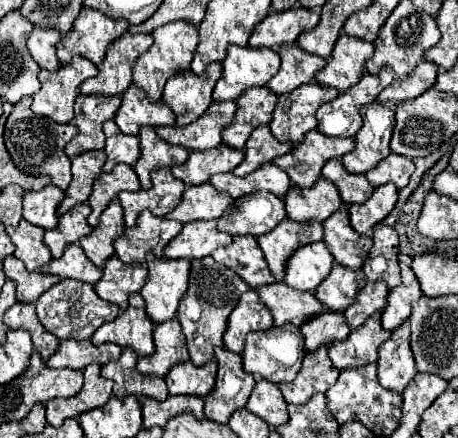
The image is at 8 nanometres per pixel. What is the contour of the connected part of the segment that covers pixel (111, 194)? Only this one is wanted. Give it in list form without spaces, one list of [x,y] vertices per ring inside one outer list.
[[[118,164],[110,174],[102,172],[96,178],[94,190],[88,198],[88,204],[92,206],[92,214],[88,216],[90,226],[100,224],[100,214],[106,210],[112,198],[116,198],[122,190],[128,190],[128,192],[140,190],[140,180],[136,178],[136,172],[126,164]]]

